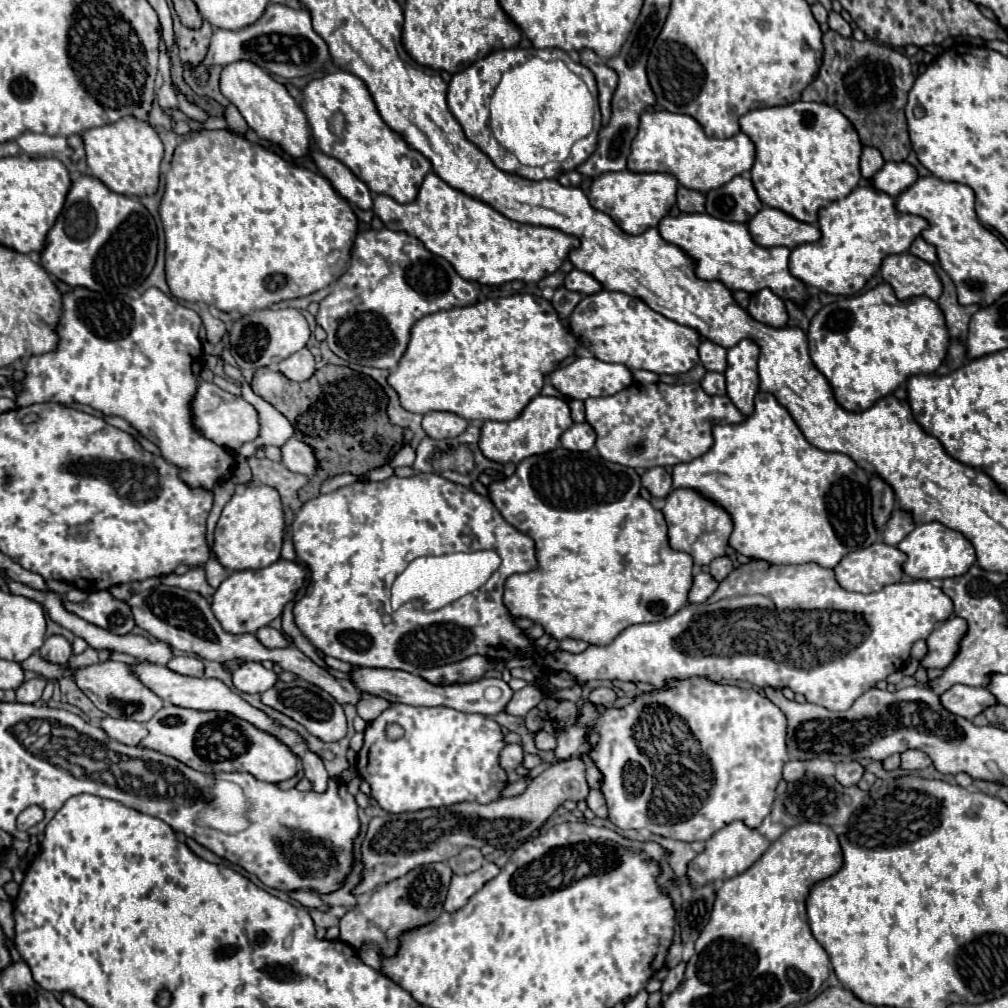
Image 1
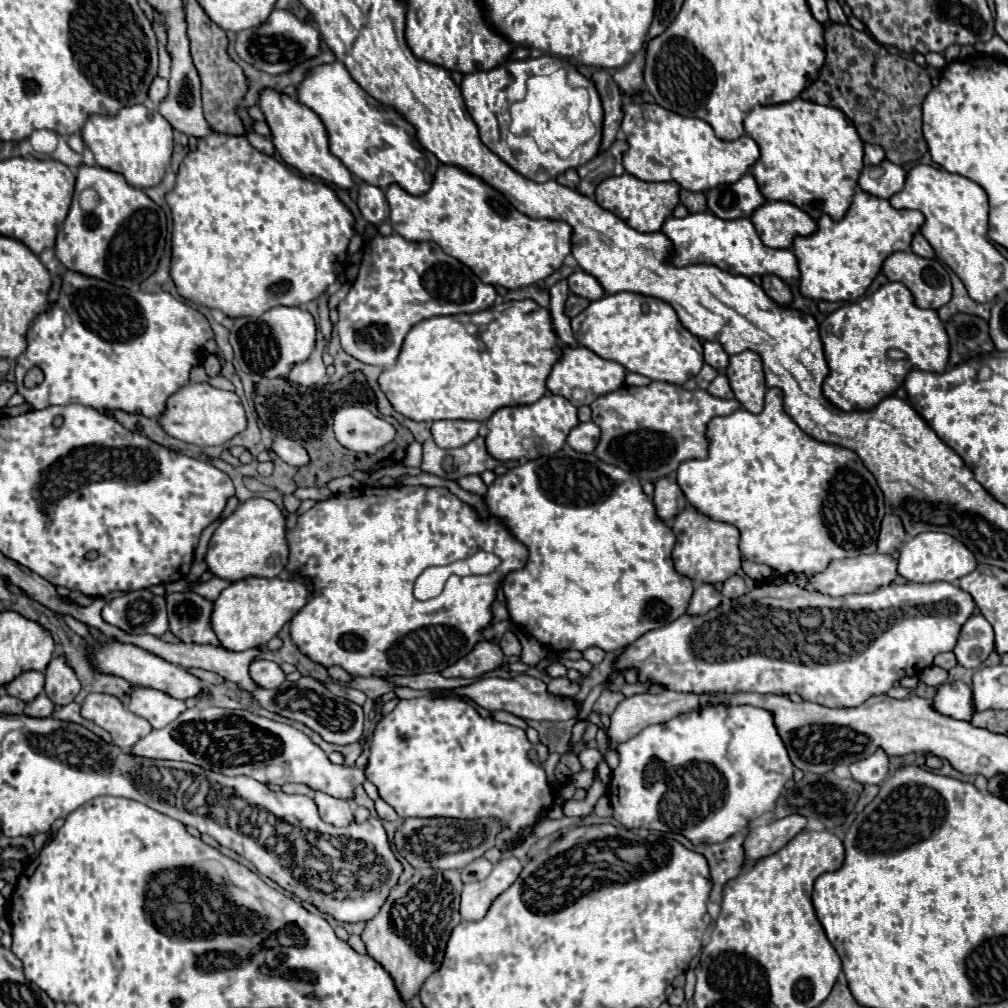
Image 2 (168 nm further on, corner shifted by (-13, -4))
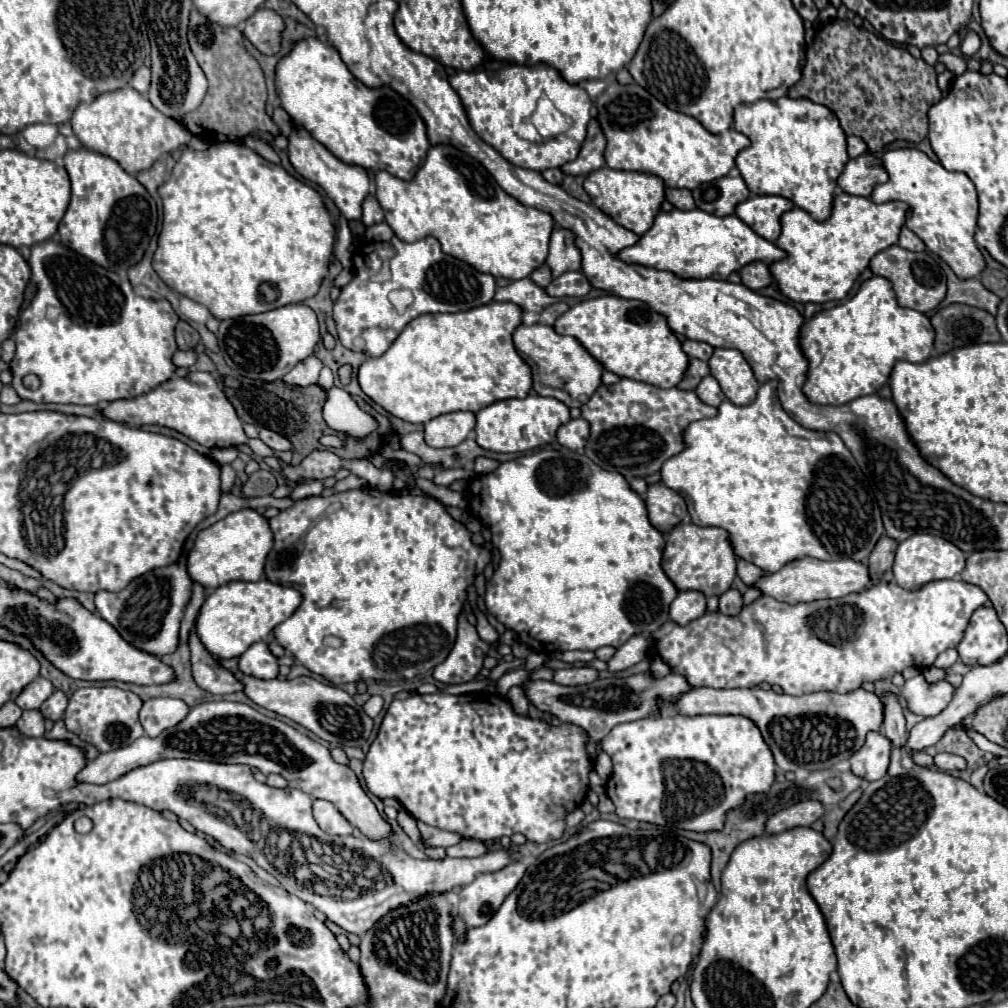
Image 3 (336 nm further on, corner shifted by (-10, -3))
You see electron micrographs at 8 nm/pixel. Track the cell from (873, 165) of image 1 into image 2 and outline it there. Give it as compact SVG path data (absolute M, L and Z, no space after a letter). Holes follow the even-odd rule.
M864 145L864 163L866 165L880 165L880 161L884 161L884 149L880 149L880 145Z

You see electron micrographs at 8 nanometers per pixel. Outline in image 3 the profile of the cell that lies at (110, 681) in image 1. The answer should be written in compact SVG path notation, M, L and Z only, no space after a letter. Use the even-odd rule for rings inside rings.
M151 698L141 708L141 724L145 734L155 738L163 730L177 726L189 714L189 706L177 698Z

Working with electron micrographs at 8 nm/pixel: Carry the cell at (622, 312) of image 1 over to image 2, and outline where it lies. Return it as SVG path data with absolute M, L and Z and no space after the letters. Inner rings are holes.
M640 293L604 295L572 319L572 331L582 347L602 359L624 365L626 371L646 375L654 381L682 385L690 377L698 375L704 365L704 349L700 339L682 325L676 311L668 303L656 297Z

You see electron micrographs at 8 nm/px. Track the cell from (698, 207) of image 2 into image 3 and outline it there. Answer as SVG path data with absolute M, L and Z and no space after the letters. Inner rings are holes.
M667 188L665 190L665 200L669 200L675 208L679 210L693 210L695 202L689 190L677 190L677 188Z

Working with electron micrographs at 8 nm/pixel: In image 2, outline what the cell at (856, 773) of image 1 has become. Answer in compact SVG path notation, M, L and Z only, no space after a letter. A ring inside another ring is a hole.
M878 749L868 759L852 763L850 773L852 773L852 779L862 783L862 785L872 785L872 783L878 785L888 777L888 771L890 771L888 765L890 765L888 755L882 749Z

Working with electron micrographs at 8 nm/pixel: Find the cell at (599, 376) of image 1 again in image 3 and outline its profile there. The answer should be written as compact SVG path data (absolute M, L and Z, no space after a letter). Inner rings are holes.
M533 324L533 326L517 326L513 332L513 346L517 354L529 364L533 372L533 390L539 396L553 396L561 400L565 406L583 406L589 396L599 388L601 384L601 364L577 344L571 336L557 334L551 326Z

